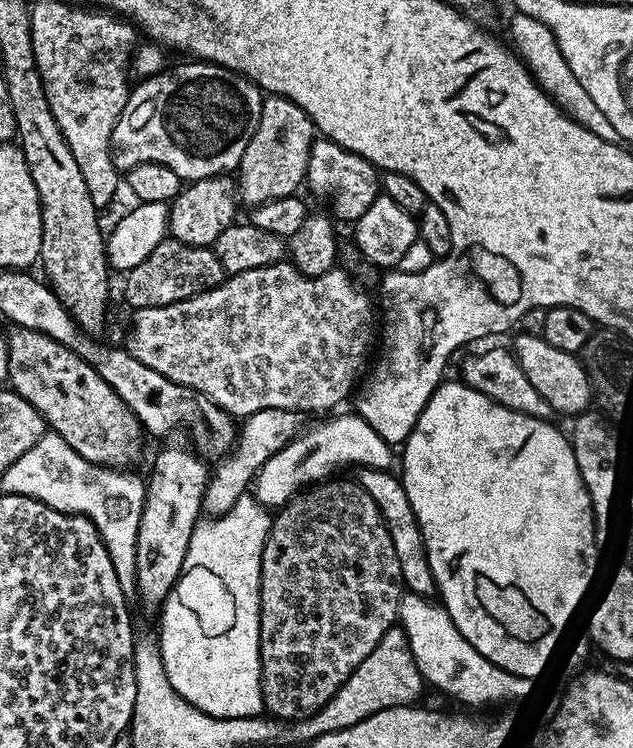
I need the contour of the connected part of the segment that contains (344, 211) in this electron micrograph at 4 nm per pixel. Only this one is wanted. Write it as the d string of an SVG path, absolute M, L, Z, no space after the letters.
M316 138L312 141L312 149L308 154L306 188L316 196L328 196L335 219L348 220L348 222L354 222L364 213L376 201L381 191L375 164L327 138Z

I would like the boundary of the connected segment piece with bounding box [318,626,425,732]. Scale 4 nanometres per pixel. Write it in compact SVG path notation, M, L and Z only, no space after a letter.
M388 626L377 642L376 648L348 676L348 681L336 691L335 696L318 712L320 732L331 732L333 728L345 728L375 712L378 708L391 708L394 704L407 704L415 701L415 696L425 683L420 677L418 666L408 648L408 640L398 626Z

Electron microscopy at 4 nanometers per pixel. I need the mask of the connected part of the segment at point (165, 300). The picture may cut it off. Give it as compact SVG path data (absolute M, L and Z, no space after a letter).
M165 238L158 242L158 246L154 246L146 262L138 262L138 266L134 266L123 277L124 300L132 310L166 306L175 300L185 300L194 294L205 292L208 288L223 284L225 279L222 262L218 262L211 247L203 248Z

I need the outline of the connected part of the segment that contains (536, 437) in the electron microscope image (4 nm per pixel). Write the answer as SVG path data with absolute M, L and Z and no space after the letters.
M445 379L428 399L428 403L420 411L416 424L412 427L408 439L402 445L404 451L404 472L402 479L406 498L414 510L414 518L420 527L424 539L424 554L428 558L428 566L432 577L436 580L436 592L439 603L450 614L454 626L478 650L478 654L494 662L499 668L513 672L515 676L535 677L535 672L544 668L544 663L556 652L564 631L572 624L580 603L584 600L584 591L588 588L588 580L584 577L584 549L582 537L586 532L586 493L580 481L580 471L574 462L572 447L568 445L565 433L547 419L515 412L474 390L459 379Z

